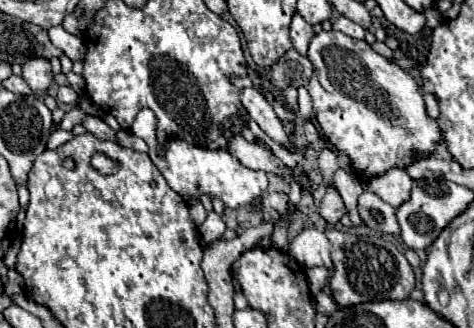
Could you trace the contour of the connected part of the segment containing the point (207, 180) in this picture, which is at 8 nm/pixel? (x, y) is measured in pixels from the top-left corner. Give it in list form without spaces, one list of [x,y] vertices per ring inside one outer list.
[[[143,108],[137,114],[137,118],[135,118],[133,126],[131,126],[131,132],[147,142],[151,162],[163,174],[163,178],[167,180],[167,184],[183,200],[189,200],[191,204],[197,204],[199,196],[205,194],[205,196],[219,198],[225,204],[225,208],[235,210],[239,206],[251,204],[253,200],[261,198],[263,192],[267,190],[267,184],[269,184],[267,182],[267,174],[261,172],[261,170],[245,168],[229,152],[213,152],[213,150],[205,150],[205,148],[193,146],[189,142],[183,142],[183,140],[171,140],[167,144],[167,152],[159,154],[159,150],[157,150],[157,138],[155,138],[155,116],[153,116],[153,112],[149,108]]]

